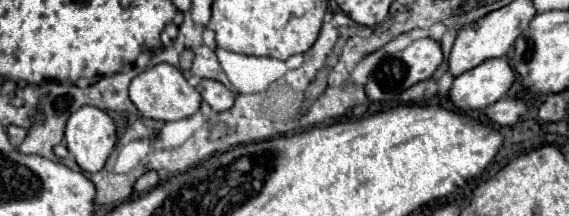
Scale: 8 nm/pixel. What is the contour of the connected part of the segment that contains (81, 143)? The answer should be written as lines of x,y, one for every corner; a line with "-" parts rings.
84,105
68,119
66,125
68,151
74,153
76,163
88,173
96,173
104,167
116,141
118,137
114,119
102,109

